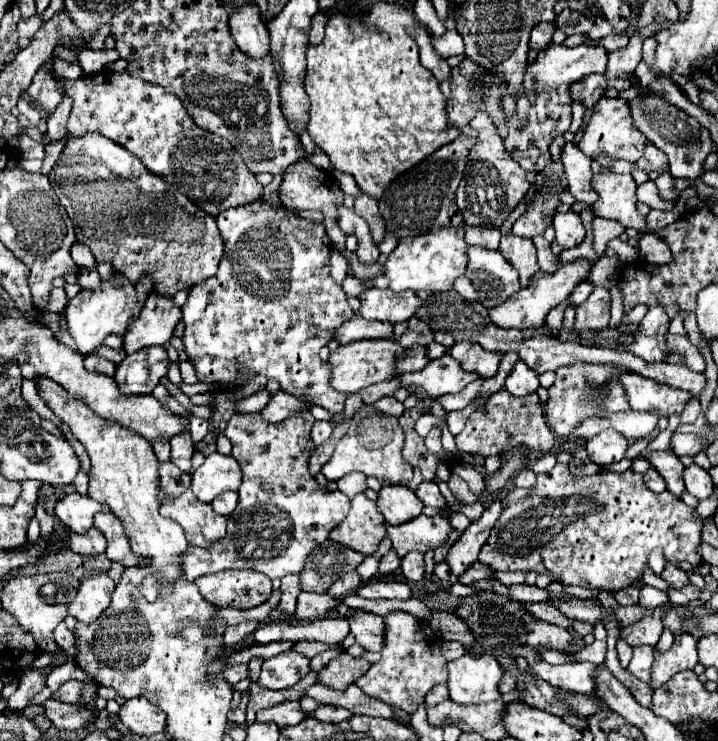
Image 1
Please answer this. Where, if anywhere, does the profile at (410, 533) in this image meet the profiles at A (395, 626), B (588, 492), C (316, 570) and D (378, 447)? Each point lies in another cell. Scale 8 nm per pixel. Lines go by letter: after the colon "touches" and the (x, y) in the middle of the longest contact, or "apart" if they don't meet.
A: apart
B: apart
C: apart
D: apart

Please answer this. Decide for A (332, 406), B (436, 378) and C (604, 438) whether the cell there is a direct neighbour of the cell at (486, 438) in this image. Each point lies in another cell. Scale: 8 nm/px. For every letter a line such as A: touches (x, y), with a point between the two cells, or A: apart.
A: apart
B: apart
C: apart

